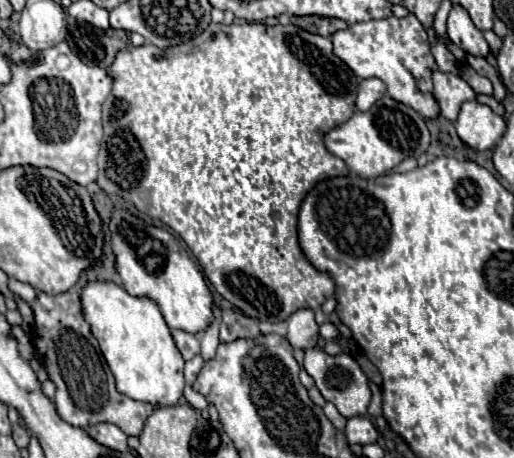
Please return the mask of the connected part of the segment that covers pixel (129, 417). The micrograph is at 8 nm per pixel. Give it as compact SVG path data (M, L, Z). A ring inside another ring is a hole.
M70 290L64 294L44 294L40 292L34 302L34 348L38 360L42 360L48 378L56 384L56 396L52 398L60 418L76 428L90 428L98 422L116 424L130 436L138 436L144 418L156 410L152 404L136 402L108 384L108 368L104 368L98 340L94 338L90 324L84 320L80 308L80 290Z

